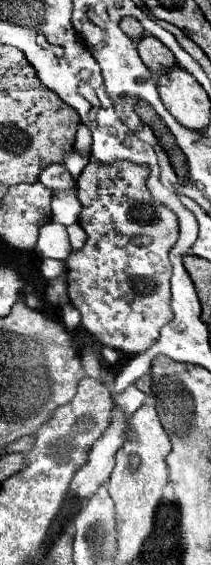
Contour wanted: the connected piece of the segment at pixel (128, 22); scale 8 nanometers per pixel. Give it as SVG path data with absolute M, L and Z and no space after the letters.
M127 16L127 18L123 18L123 20L121 20L121 30L123 30L123 32L125 32L125 34L135 42L135 44L145 36L143 26L141 26L141 24L139 24L139 20L135 20L133 16L131 16L131 18Z

